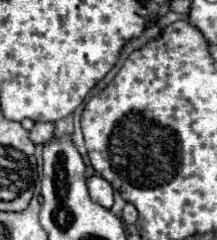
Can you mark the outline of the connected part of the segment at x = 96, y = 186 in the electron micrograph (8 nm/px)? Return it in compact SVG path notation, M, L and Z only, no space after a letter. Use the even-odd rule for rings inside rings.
M100 176L88 178L88 190L90 190L90 196L92 196L92 200L96 204L100 204L104 208L112 208L112 204L114 204L114 190L104 178L100 178Z

